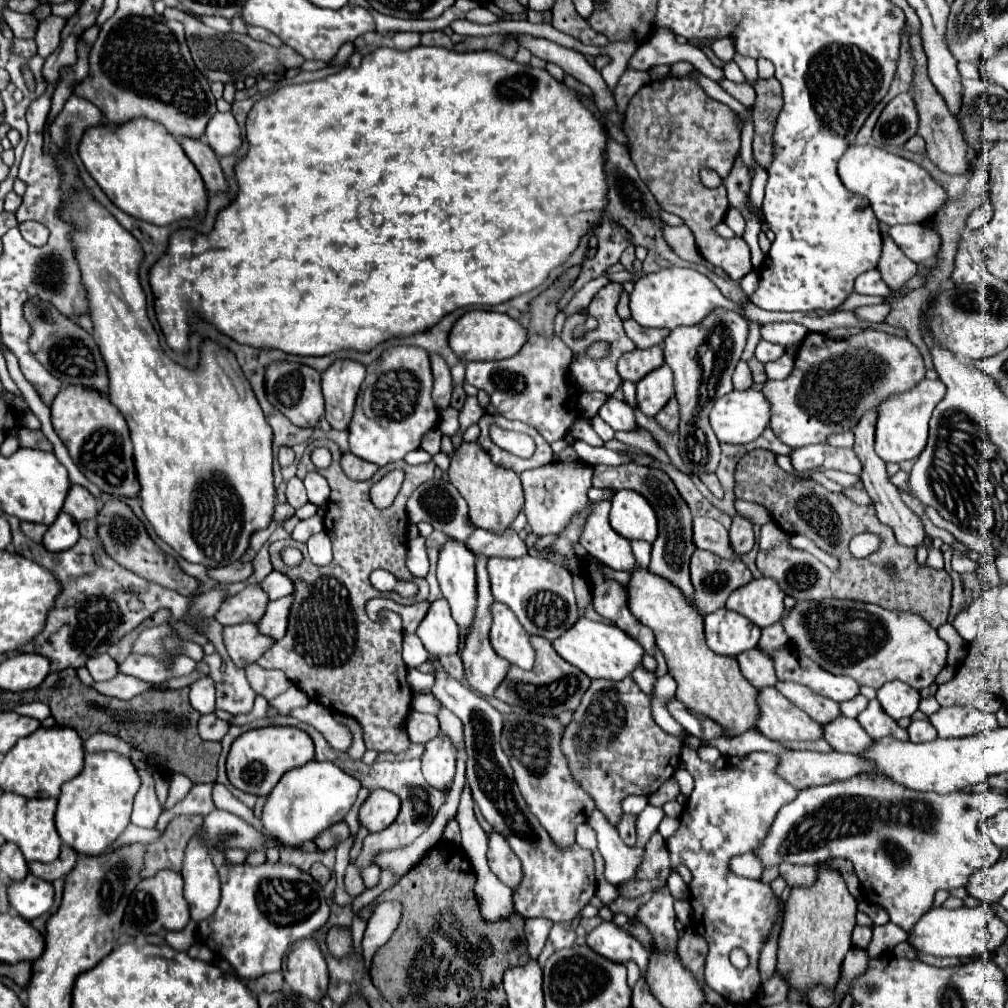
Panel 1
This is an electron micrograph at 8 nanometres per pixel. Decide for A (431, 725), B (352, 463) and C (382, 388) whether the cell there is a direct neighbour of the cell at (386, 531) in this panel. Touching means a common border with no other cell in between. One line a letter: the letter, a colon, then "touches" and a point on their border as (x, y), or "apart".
A: touches (405, 726)
B: touches (350, 477)
C: touches (391, 462)

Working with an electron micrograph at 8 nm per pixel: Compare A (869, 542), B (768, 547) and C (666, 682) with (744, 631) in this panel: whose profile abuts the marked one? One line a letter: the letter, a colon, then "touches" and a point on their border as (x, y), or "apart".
A: apart
B: apart
C: apart

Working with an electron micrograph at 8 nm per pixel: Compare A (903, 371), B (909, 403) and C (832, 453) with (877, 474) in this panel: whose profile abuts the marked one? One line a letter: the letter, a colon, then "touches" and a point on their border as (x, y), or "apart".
A: touches (861, 417)
B: touches (874, 439)
C: touches (859, 460)

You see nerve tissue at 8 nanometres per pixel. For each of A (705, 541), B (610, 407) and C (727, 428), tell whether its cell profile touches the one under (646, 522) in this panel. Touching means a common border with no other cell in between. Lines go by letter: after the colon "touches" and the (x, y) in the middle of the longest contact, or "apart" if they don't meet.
A: apart
B: apart
C: apart

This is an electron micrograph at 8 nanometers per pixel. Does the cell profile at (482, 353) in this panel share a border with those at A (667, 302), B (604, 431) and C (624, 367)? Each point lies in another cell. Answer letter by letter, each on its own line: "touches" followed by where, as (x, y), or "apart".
A: apart
B: apart
C: apart

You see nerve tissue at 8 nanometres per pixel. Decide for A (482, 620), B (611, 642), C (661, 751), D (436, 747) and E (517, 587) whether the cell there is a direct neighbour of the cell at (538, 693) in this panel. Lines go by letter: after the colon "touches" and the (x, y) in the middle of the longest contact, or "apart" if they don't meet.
A: touches (501, 681)
B: touches (569, 662)
C: touches (583, 696)
D: apart
E: touches (542, 636)

